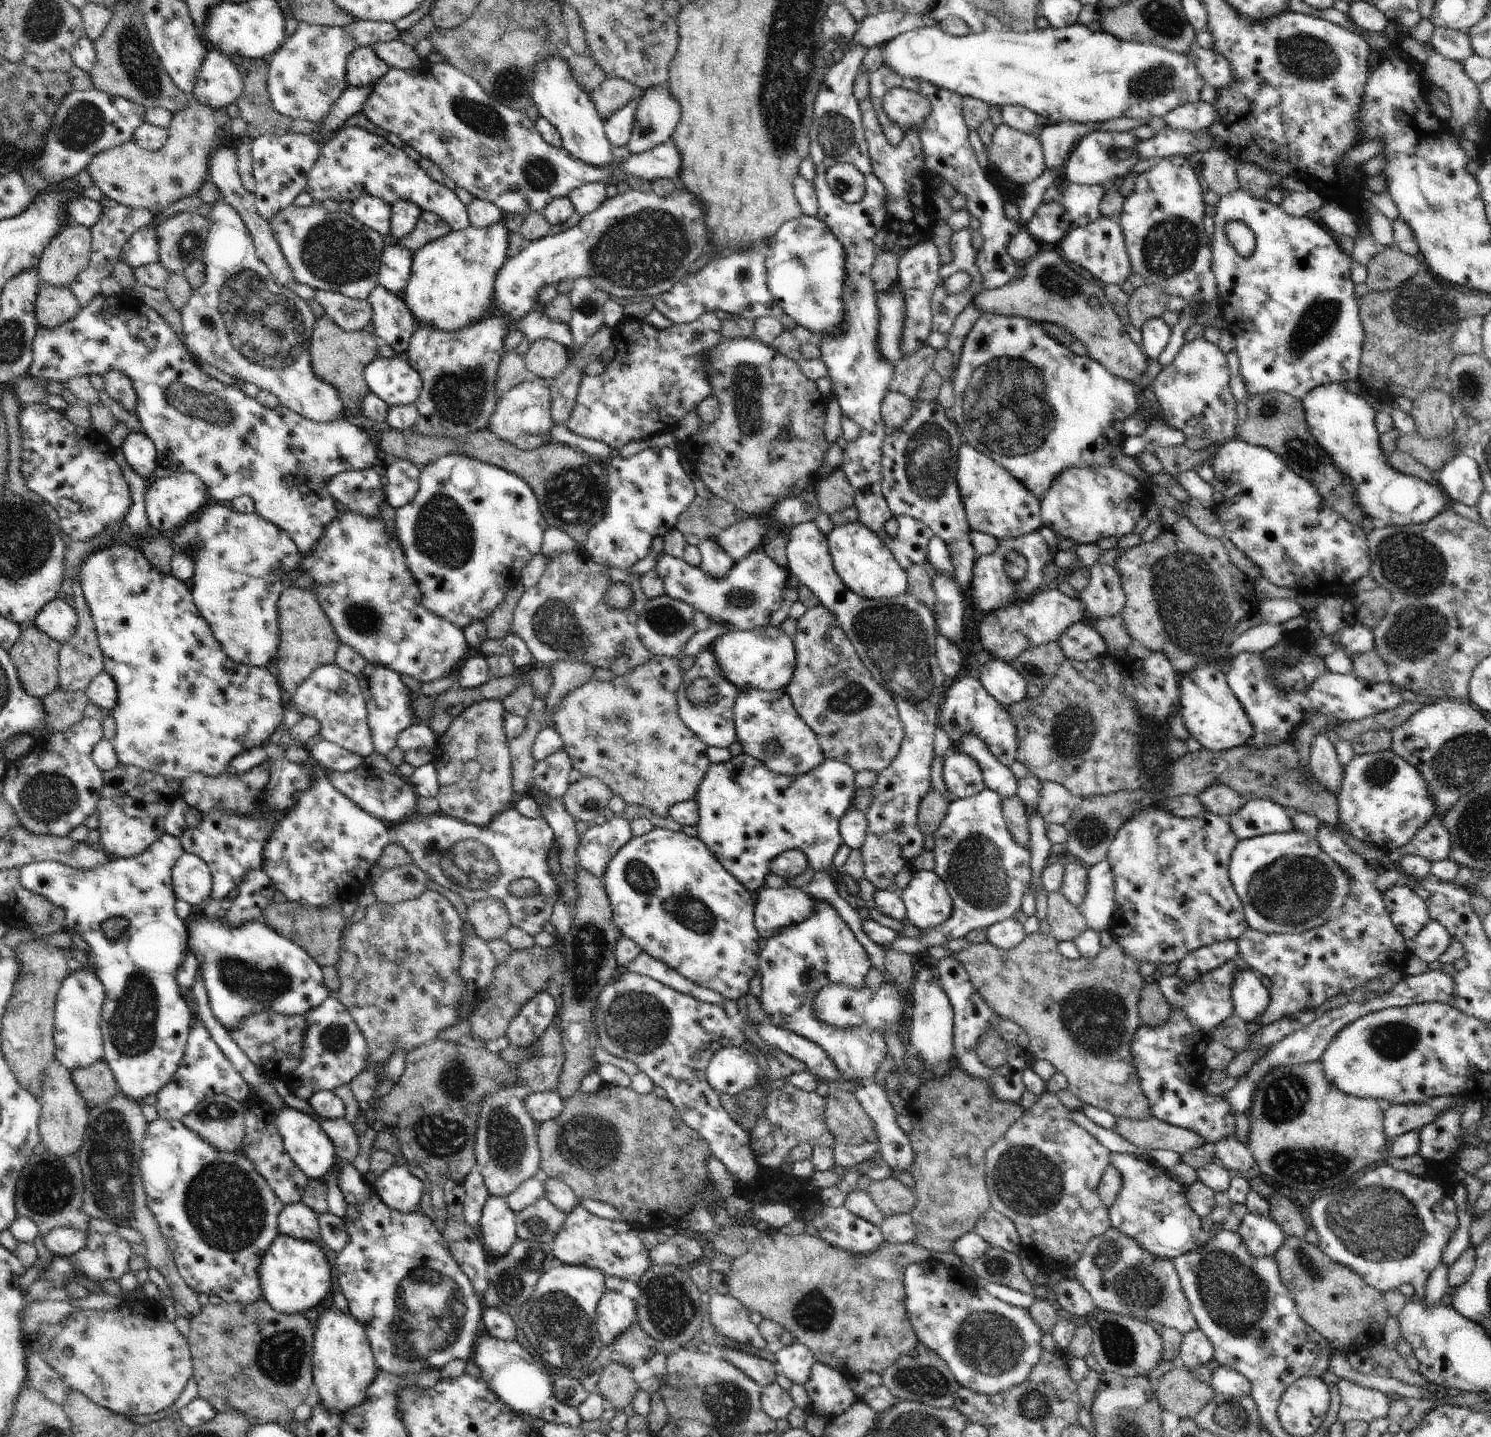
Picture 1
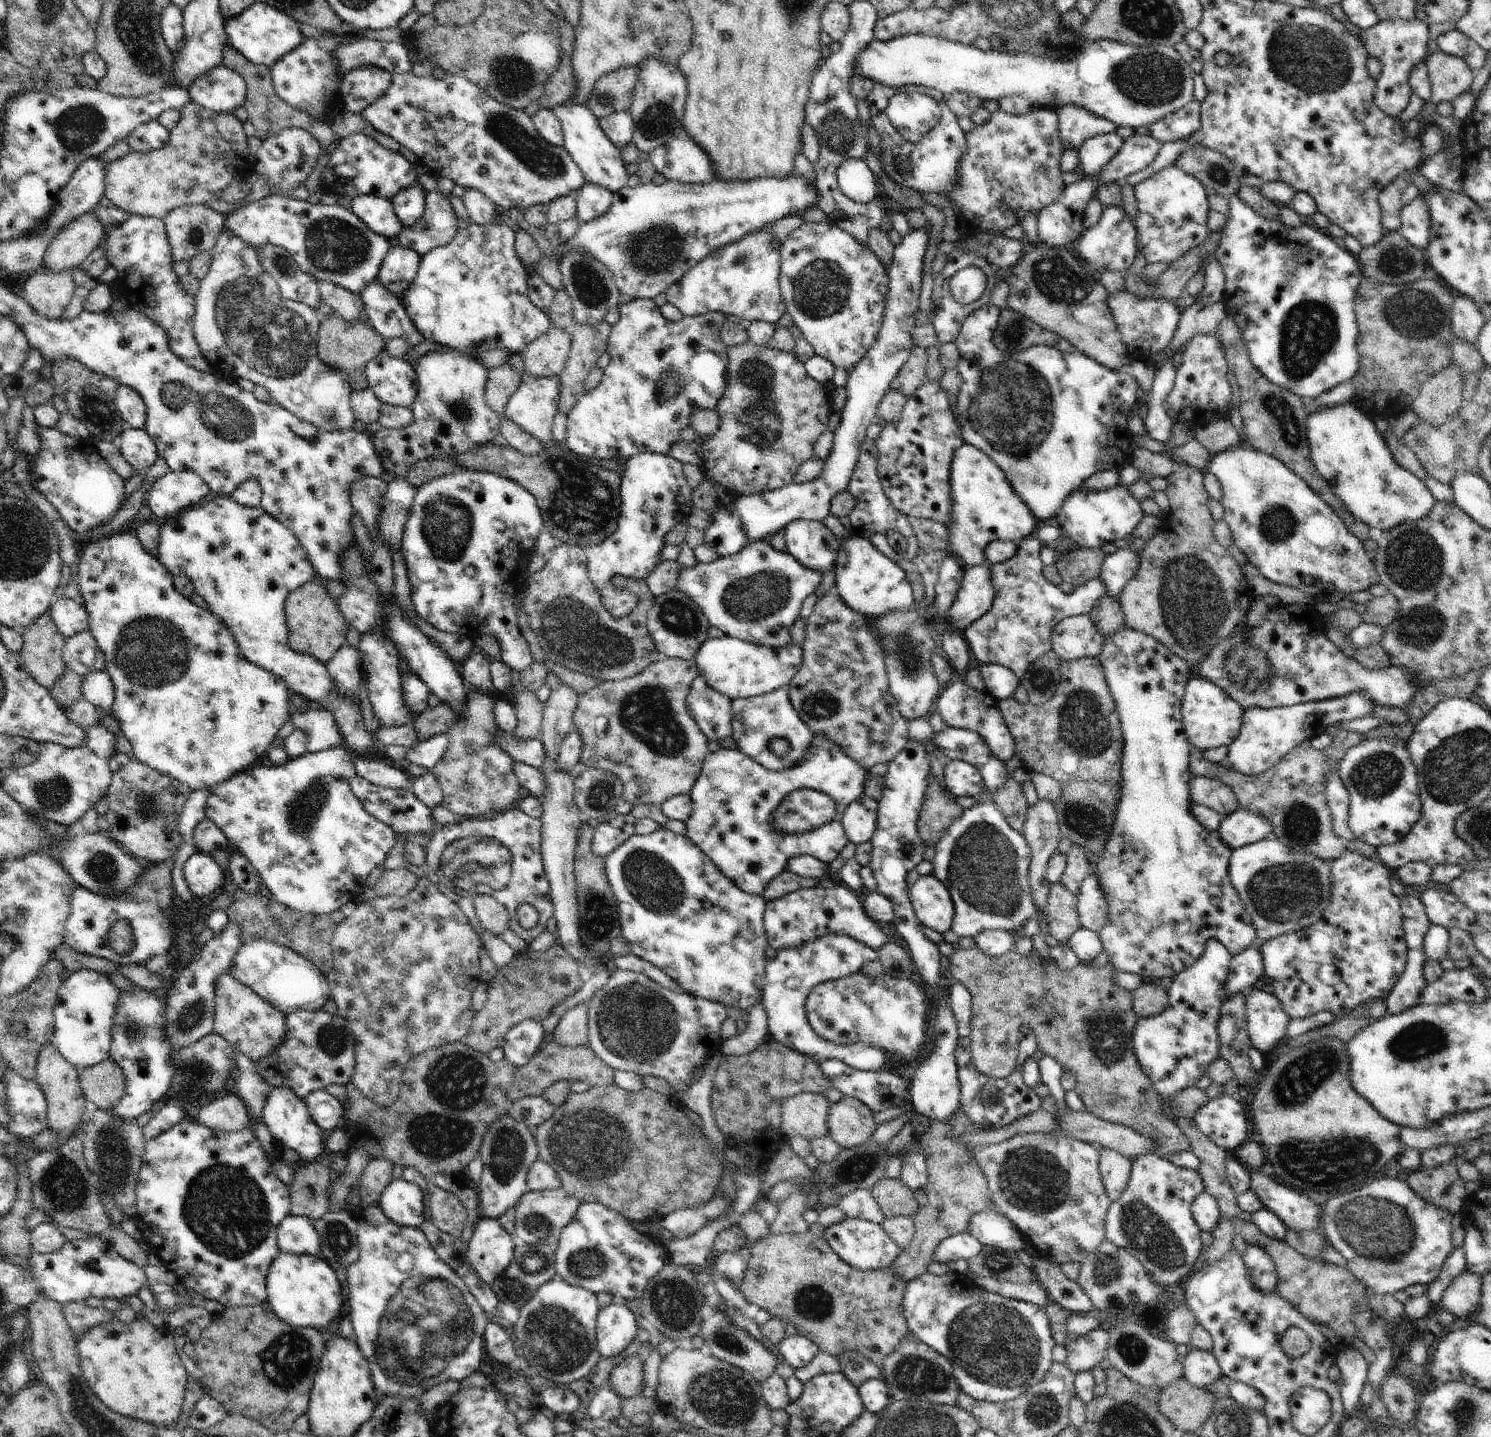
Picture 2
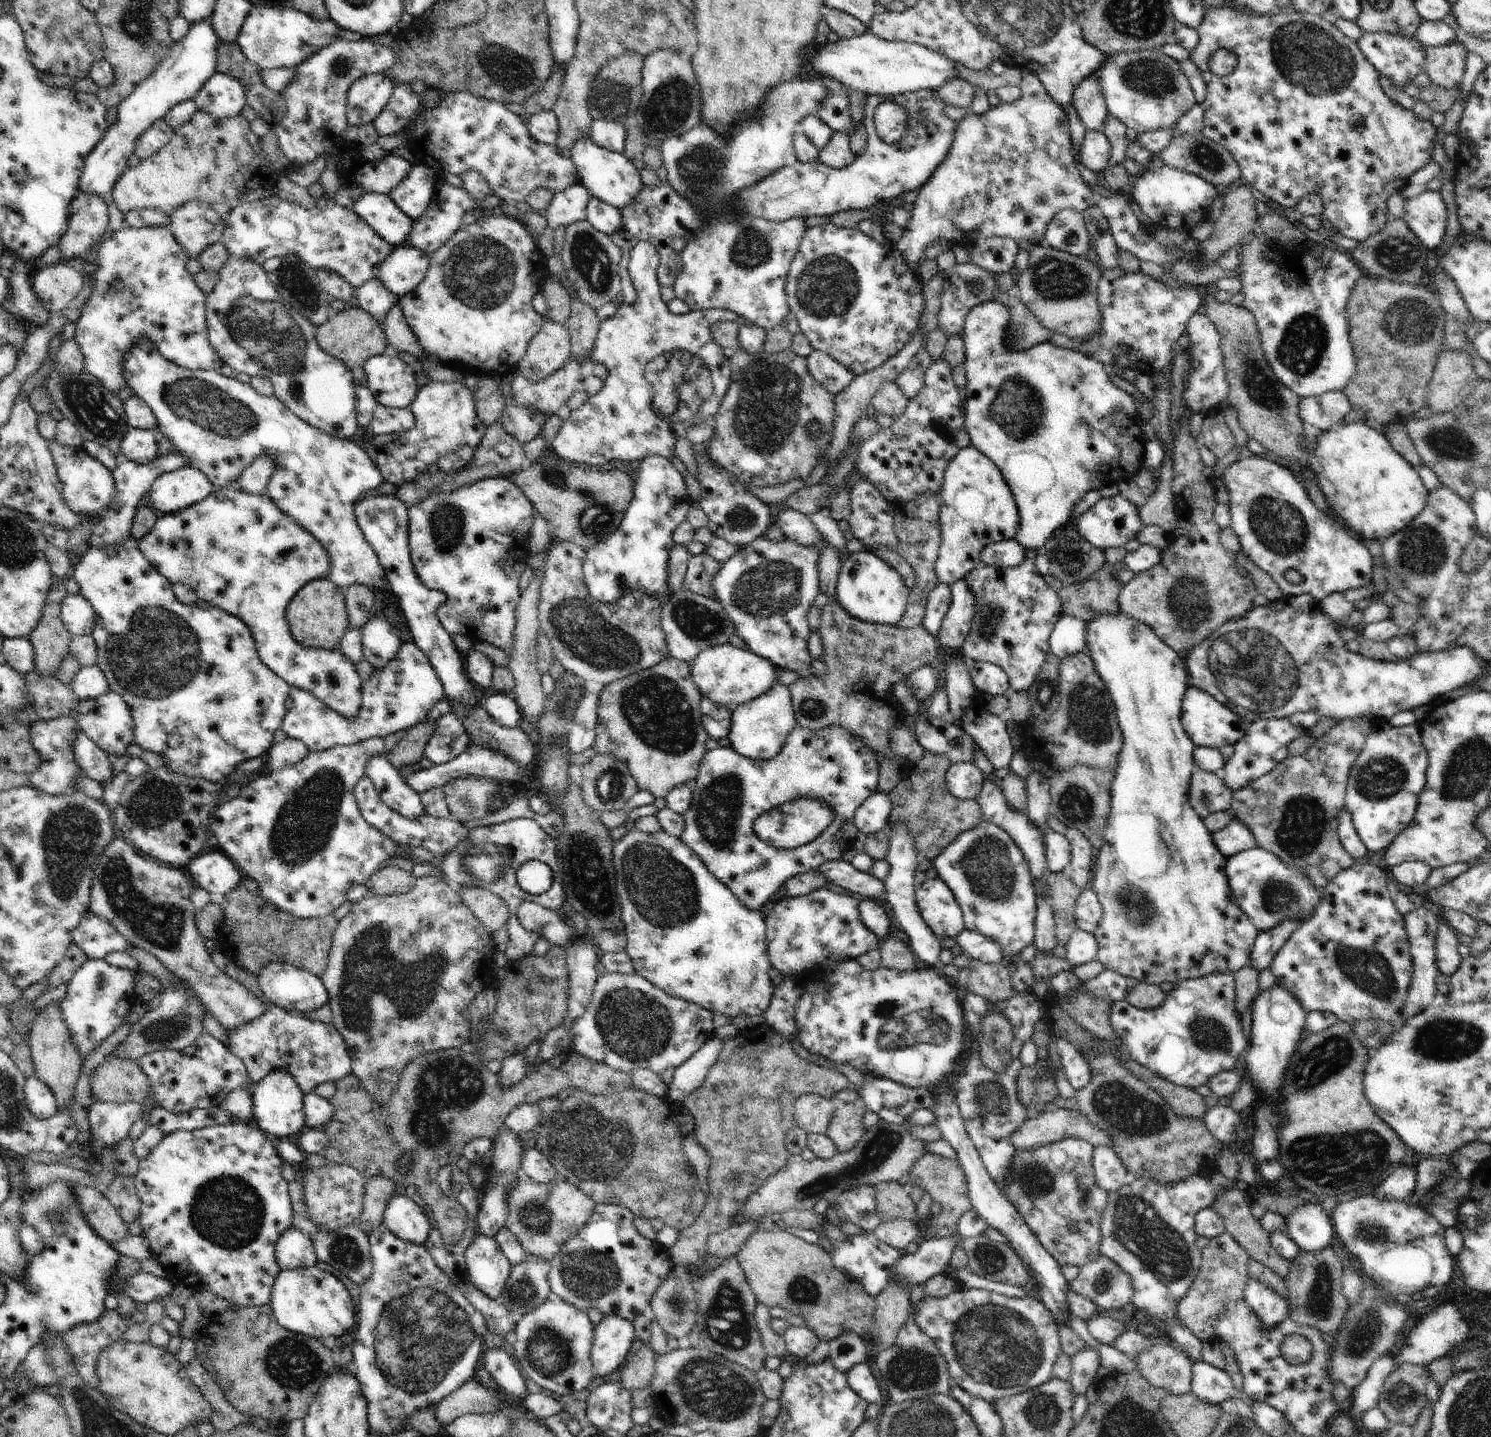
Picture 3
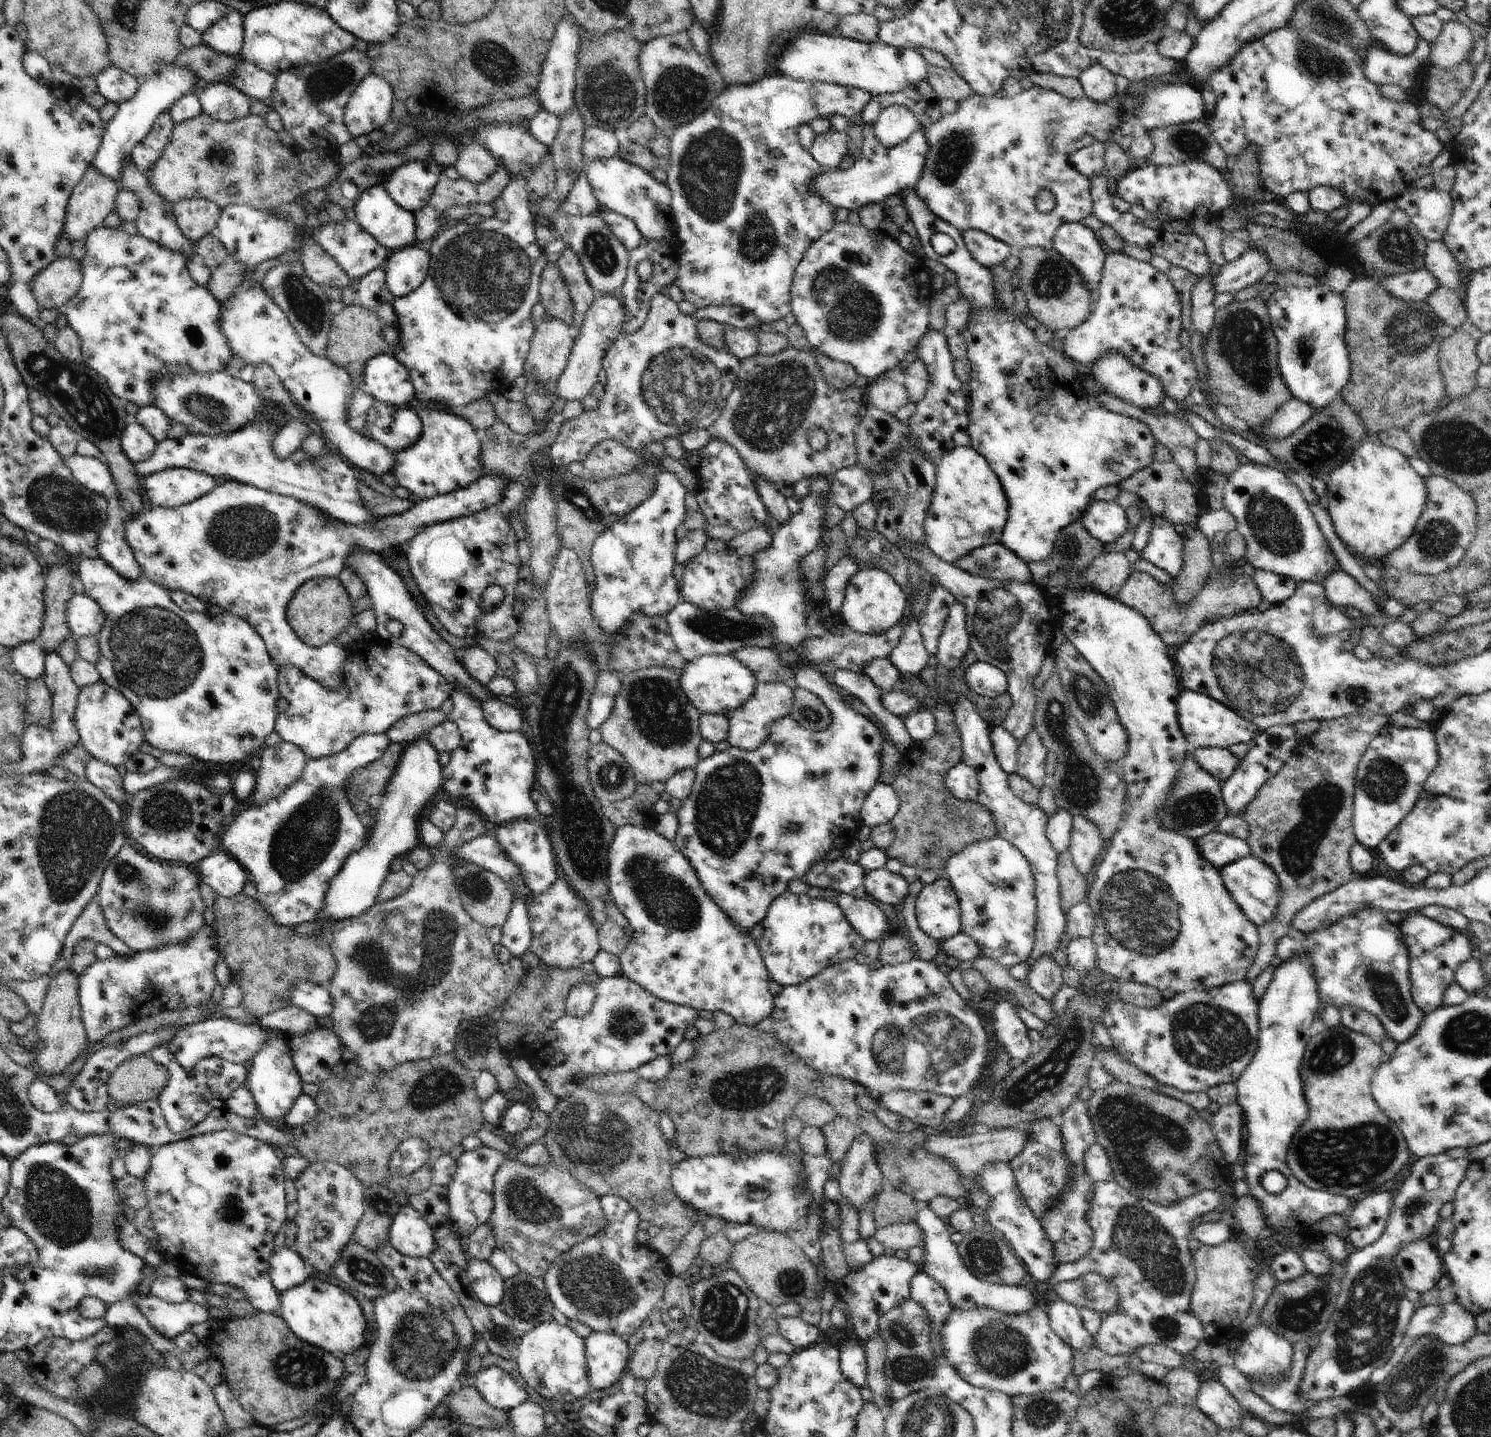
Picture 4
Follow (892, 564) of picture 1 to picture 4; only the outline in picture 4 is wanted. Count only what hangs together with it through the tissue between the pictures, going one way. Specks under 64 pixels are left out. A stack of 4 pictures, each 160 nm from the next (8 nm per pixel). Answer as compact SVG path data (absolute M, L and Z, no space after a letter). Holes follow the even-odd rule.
M860 569L846 585L845 599L838 613L847 629L863 635L881 635L894 628L903 617L907 606L907 594L888 573L878 569Z

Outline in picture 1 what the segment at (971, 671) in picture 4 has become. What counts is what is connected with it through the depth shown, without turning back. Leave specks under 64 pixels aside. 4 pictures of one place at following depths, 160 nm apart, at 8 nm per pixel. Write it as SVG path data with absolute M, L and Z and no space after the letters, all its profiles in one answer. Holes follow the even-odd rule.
M990 659L978 669L979 681L1004 708L1026 698L1027 682L1010 663Z

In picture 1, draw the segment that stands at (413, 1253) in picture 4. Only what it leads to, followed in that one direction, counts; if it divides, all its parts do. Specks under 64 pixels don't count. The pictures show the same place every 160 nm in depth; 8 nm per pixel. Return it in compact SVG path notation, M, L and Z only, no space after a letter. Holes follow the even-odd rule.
M392 1165L375 1183L375 1191L388 1208L403 1213L420 1213L423 1182L409 1171L410 1167Z

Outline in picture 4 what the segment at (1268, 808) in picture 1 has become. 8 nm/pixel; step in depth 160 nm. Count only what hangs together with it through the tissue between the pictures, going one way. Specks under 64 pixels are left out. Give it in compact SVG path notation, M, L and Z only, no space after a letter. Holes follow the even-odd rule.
M1218 830L1197 838L1194 844L1199 853L1218 870L1251 854L1248 841L1220 833Z

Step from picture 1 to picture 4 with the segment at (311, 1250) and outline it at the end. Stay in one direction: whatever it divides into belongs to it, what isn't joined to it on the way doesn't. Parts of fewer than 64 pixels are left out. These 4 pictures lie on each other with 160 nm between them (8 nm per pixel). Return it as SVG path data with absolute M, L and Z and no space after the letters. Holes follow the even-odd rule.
M308 1277L306 1282L283 1292L279 1301L281 1317L303 1342L317 1346L341 1361L346 1354L356 1352L361 1346L368 1346L370 1333L367 1330L366 1317L347 1288L341 1289L330 1282Z

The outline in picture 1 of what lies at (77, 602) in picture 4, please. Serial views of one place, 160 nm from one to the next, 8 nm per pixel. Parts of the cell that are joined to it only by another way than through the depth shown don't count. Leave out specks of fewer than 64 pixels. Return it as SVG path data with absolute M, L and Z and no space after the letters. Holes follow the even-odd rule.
M61 595L48 602L30 623L63 645L74 636L79 616L77 610Z

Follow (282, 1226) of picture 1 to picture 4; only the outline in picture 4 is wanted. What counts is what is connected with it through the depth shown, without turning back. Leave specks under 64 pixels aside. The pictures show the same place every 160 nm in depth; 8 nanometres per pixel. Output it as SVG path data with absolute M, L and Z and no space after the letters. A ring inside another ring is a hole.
M284 1246L269 1258L269 1277L280 1296L283 1292L306 1282L310 1271L295 1250Z

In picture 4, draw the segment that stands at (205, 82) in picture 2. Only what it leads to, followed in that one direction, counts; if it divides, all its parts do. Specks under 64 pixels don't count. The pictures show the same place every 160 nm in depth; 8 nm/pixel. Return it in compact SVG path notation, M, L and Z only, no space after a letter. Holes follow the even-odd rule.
M209 83L198 91L201 109L214 120L229 123L249 114L251 100L226 83Z

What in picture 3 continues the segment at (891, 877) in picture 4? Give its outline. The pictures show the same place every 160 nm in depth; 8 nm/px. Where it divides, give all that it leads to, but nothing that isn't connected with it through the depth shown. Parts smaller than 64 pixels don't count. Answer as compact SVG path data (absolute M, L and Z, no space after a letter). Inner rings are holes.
M830 861L821 864L816 871L822 871L828 881L849 890L852 894L859 894L861 898L885 901L885 882L875 878L871 872L859 871L848 861Z

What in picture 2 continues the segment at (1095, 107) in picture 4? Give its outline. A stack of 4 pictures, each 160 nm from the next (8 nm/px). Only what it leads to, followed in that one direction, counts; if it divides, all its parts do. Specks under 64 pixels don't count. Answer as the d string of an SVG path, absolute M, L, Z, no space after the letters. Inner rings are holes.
M1032 106L1028 112L1019 115L998 109L985 123L965 133L967 147L958 161L957 183L945 195L954 204L956 213L949 208L947 212L956 214L961 220L960 232L966 238L974 238L982 232L990 232L992 237L1000 236L1006 228L1020 225L1028 214L1038 215L1043 208L1061 198L1067 185L1062 181L1060 171L1060 156L1064 150L1058 117L1057 109L1052 107ZM928 226L912 229L895 246L893 261L889 268L889 302L885 308L883 325L877 342L870 347L845 384L847 401L841 414L840 424L835 430L832 452L828 460L824 462L822 474L811 481L800 484L792 482L773 491L731 496L731 505L741 514L749 542L769 540L793 520L823 521L831 514L832 499L847 490L849 480L858 464L861 446L867 439L866 429L873 423L873 418L877 417L879 402L886 391L891 388L892 381L914 348L912 330L915 326L914 317L918 310L922 286L924 254L930 245L928 243L930 229Z

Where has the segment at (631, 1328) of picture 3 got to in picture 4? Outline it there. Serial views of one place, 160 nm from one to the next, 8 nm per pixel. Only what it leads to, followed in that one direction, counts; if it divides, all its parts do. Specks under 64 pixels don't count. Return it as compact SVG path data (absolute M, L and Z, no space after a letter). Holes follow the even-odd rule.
M592 1331L585 1339L585 1355L591 1390L606 1390L620 1380L624 1368L629 1363L631 1352L627 1341L617 1334Z

